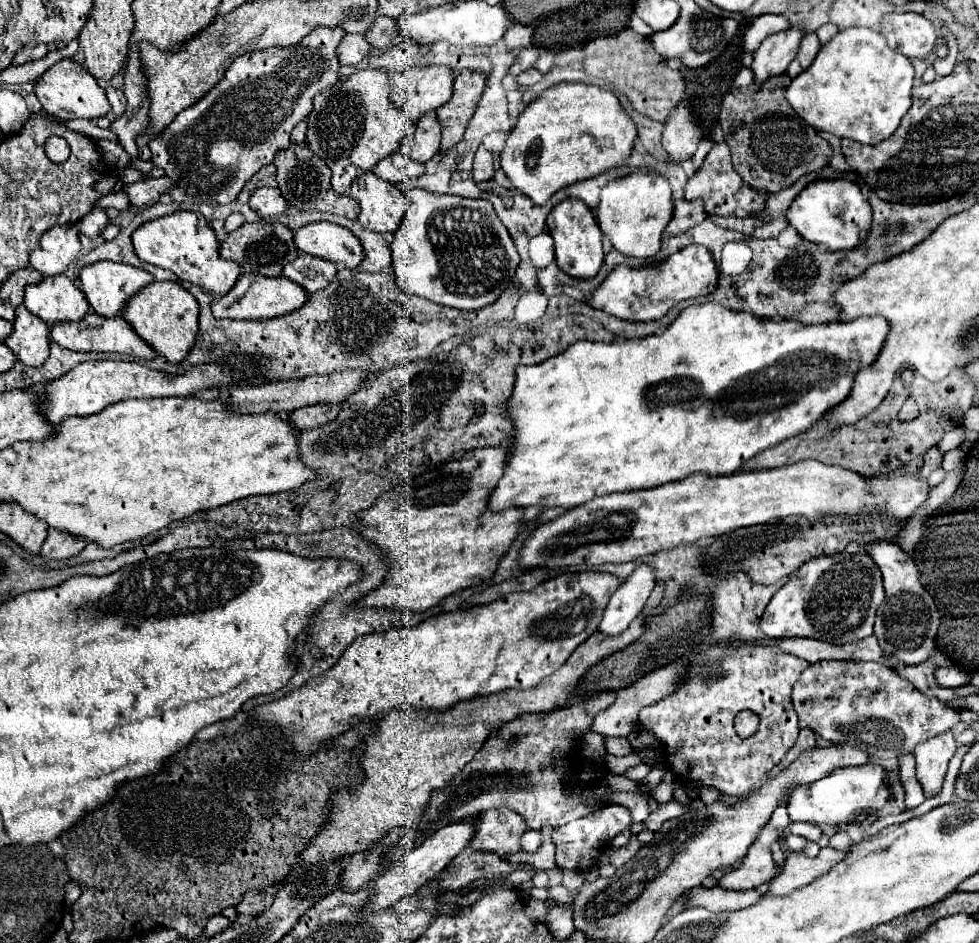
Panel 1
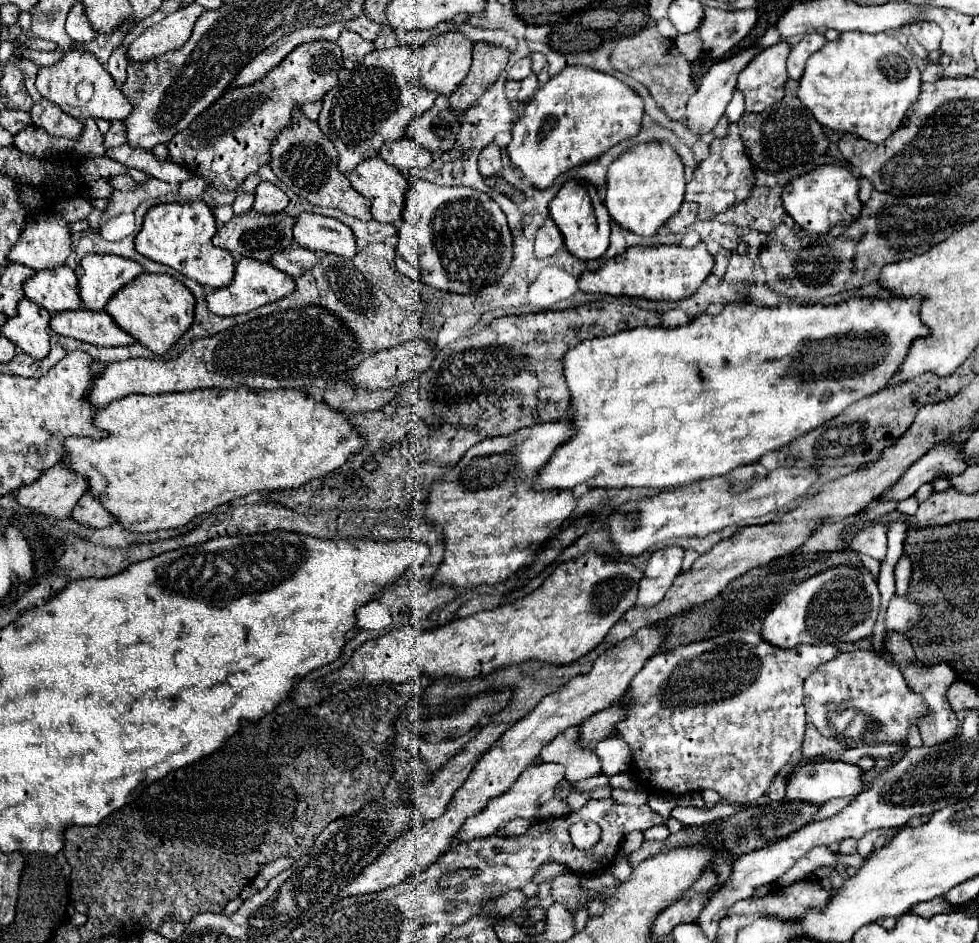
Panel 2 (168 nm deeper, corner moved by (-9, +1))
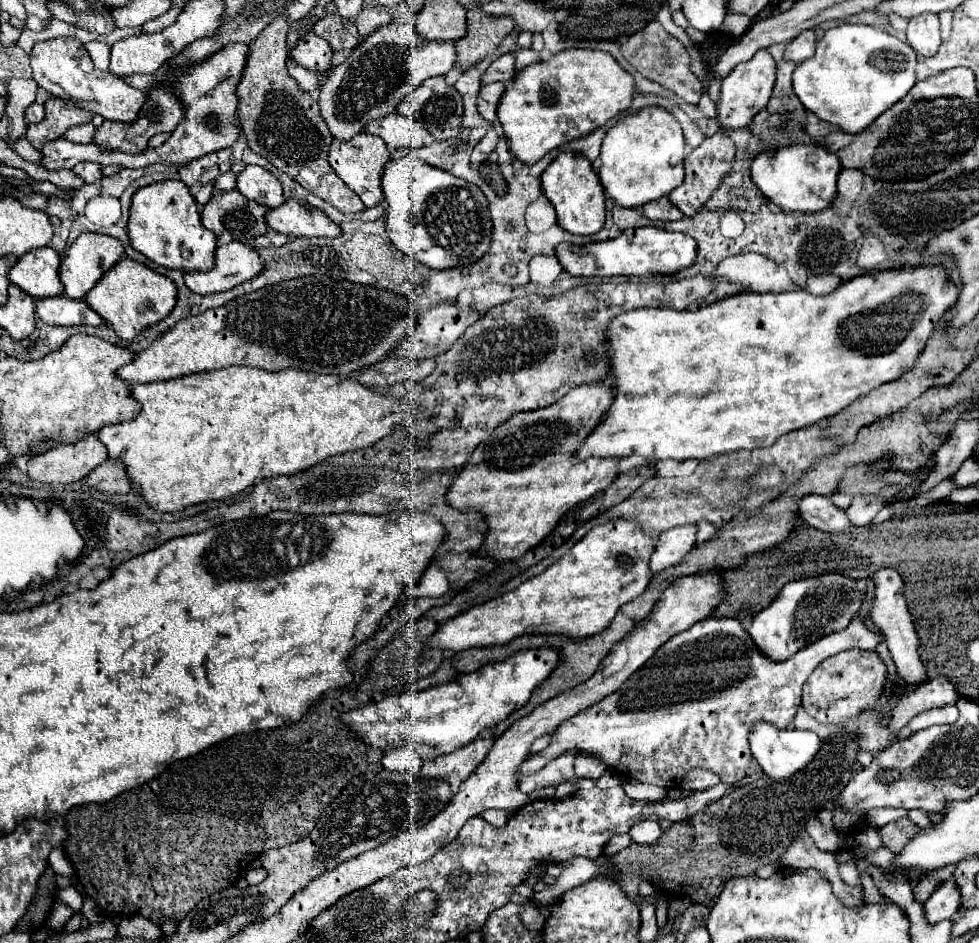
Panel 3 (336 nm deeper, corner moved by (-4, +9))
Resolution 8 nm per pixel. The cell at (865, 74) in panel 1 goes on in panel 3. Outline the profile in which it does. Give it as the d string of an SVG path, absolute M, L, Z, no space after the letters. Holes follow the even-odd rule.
M839 24L825 32L815 56L795 68L793 90L817 118L857 134L915 86L915 58L909 44L883 30L867 24Z

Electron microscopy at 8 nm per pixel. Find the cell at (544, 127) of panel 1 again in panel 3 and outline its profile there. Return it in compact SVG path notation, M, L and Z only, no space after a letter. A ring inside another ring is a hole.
M571 48L565 52L553 54L545 62L543 60L533 62L527 68L523 68L519 74L515 74L511 80L511 86L507 84L507 90L503 92L503 98L499 100L497 118L505 130L513 156L519 162L531 166L537 160L541 160L547 152L551 152L553 148L557 148L569 140L587 136L589 132L593 132L595 128L603 126L607 120L611 120L613 116L617 116L625 108L629 108L633 94L635 94L633 76L629 72L625 72L611 54L607 54L603 50L599 52L599 50Z

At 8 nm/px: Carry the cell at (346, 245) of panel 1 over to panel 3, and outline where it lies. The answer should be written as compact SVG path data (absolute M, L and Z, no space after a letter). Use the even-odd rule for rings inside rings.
M285 200L279 208L271 208L267 226L287 236L341 236L341 228L331 218L301 200Z

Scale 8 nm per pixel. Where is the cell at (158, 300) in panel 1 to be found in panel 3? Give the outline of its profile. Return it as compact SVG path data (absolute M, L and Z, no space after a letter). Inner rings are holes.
M123 256L89 292L87 292L87 304L115 330L115 334L129 342L133 340L143 328L153 326L161 322L175 306L177 302L177 288L175 284L153 272L141 262L135 262L127 256Z

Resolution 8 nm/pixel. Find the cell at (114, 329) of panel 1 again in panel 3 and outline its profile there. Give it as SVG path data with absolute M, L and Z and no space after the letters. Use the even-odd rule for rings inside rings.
M65 296L37 300L35 312L43 322L51 326L79 326L79 324L101 326L105 324L103 318L99 318L97 312L93 312L87 306L85 300L71 300Z

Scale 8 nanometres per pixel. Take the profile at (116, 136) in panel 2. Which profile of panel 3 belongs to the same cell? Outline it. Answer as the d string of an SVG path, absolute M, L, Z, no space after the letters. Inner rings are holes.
M79 124L79 126L71 126L63 134L63 138L71 140L71 142L77 142L77 144L89 144L95 132L97 132L97 128L93 124Z

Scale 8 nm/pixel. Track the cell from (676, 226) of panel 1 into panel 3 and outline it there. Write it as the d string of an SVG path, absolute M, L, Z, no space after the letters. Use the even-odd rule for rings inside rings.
M659 198L655 202L647 202L647 206L641 206L641 212L651 220L681 220L683 214L677 206L669 202L669 198Z

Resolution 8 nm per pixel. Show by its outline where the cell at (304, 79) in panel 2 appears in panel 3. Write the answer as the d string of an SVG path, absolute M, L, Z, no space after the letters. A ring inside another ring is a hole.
M311 32L297 42L297 46L293 50L293 58L297 64L305 66L307 70L319 72L319 70L331 68L333 50L323 38L319 38L317 34Z

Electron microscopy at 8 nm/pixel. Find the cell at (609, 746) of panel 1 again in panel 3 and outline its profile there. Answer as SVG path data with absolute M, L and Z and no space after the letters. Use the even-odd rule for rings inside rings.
M579 754L579 756L575 758L575 774L577 774L577 778L591 778L591 780L597 780L603 772L605 772L603 764L597 762L595 758L585 756L585 754Z

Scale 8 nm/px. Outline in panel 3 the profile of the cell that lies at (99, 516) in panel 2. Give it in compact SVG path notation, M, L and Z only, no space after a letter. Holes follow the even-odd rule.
M105 460L85 480L89 486L107 490L109 494L127 494L131 490L131 482L127 482L127 470L123 470L119 460Z

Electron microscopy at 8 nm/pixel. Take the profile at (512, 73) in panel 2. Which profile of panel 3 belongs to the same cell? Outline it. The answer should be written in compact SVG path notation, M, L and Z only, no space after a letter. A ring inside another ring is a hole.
M503 54L493 60L493 64L483 74L483 86L493 82L509 82L515 76L515 56Z

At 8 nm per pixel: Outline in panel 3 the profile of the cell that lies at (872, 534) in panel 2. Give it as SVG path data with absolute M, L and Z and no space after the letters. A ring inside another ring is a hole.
M817 494L803 496L799 500L797 512L807 526L821 530L821 532L841 534L841 532L855 530L855 526L849 524L845 510L839 510L837 506L833 506L831 500L825 498L825 496L817 496Z

